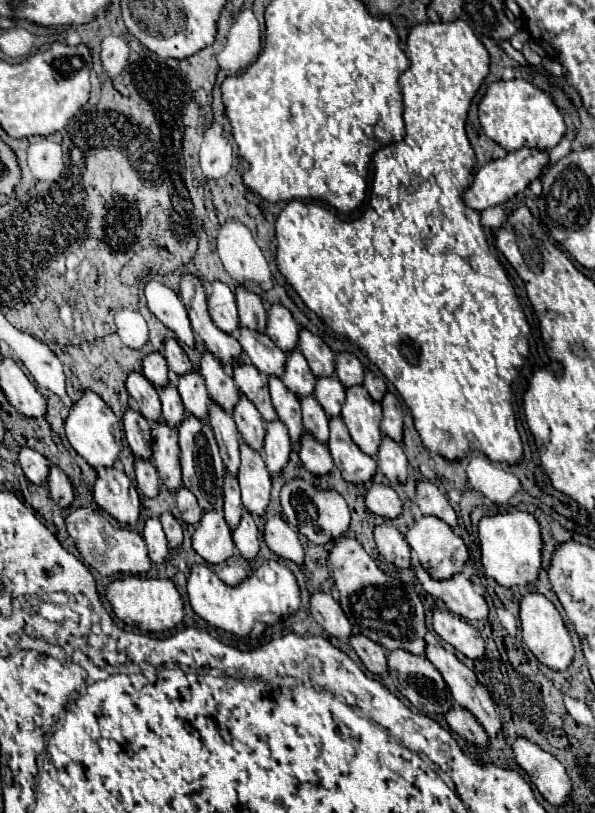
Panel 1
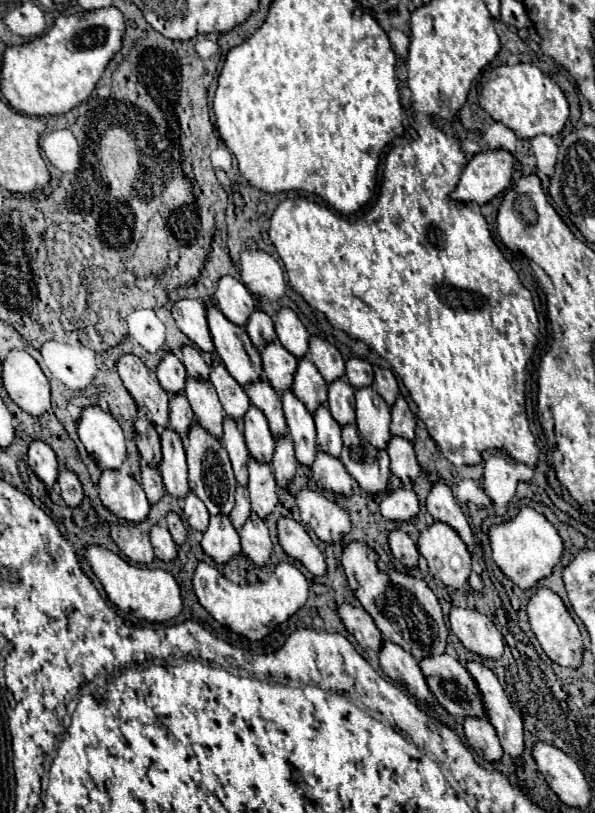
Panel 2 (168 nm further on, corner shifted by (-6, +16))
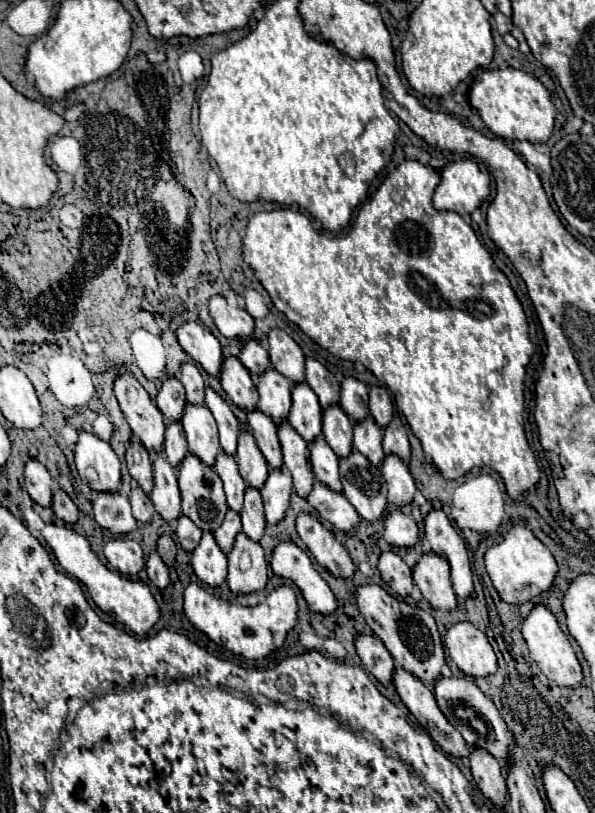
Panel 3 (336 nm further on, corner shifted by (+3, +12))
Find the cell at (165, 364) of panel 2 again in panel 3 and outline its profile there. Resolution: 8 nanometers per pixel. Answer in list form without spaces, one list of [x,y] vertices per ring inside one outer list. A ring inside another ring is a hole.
[[[176,378],[164,380],[162,386],[160,386],[160,390],[158,390],[156,404],[158,404],[162,416],[168,422],[178,422],[182,418],[182,408],[186,406],[184,386]]]

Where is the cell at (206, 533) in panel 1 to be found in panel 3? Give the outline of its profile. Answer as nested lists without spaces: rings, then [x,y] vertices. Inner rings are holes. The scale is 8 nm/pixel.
[[[204,532],[200,546],[192,554],[194,574],[208,586],[220,586],[226,580],[226,556],[218,548],[212,532]]]

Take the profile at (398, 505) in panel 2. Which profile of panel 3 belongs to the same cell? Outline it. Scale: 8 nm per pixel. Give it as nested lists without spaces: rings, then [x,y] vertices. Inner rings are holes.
[[[394,510],[386,518],[384,540],[396,548],[414,548],[418,544],[418,526],[410,516]]]

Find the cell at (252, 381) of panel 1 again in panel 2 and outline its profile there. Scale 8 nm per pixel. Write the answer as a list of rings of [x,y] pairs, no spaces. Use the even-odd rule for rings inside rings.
[[[259,378],[259,380],[255,380],[255,384],[247,384],[245,392],[249,394],[251,404],[265,412],[271,434],[275,438],[285,436],[287,424],[285,424],[285,416],[283,416],[283,408],[281,408],[281,396],[271,388],[271,384],[265,378]]]

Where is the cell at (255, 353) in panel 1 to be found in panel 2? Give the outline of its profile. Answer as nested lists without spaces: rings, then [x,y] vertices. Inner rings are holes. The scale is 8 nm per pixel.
[[[271,340],[271,344],[265,344],[259,348],[259,354],[263,358],[263,372],[269,384],[281,394],[283,390],[291,388],[293,374],[297,370],[297,358],[283,348],[277,340]]]

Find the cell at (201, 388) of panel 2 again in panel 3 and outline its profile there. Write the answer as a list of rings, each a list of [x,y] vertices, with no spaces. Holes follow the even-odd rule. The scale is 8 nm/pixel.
[[[186,404],[182,416],[182,428],[188,440],[190,454],[198,456],[206,466],[214,466],[220,444],[218,444],[218,428],[212,412],[206,406]]]

